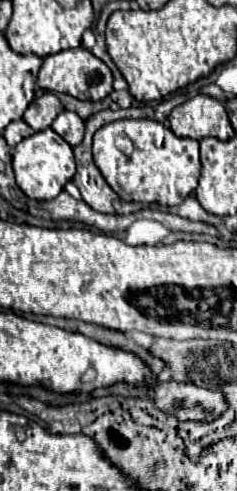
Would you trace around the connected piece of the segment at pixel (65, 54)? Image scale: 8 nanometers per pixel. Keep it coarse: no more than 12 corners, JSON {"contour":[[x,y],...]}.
{"contour":[[85,47],[47,55],[37,85],[99,101],[111,69]]}

